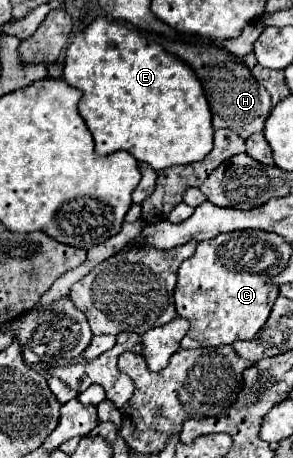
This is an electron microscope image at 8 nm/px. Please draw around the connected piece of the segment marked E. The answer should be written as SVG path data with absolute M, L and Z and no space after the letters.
M95 18L67 48L63 80L83 92L79 100L79 114L93 134L95 152L101 156L125 150L139 162L147 162L153 170L163 170L199 162L213 148L215 130L211 126L211 110L197 74L181 58L165 52L159 42L145 38L135 28L109 22L107 18Z

